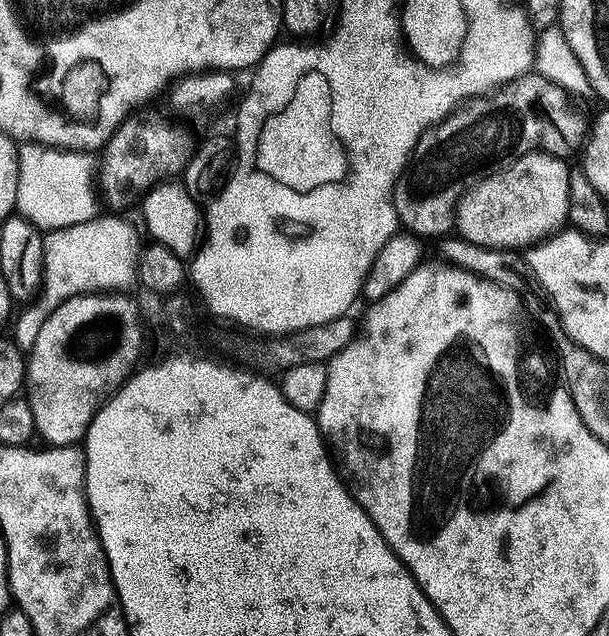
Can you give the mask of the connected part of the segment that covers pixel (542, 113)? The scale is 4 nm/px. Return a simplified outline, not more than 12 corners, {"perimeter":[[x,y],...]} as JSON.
{"perimeter":[[539,75],[419,138],[395,184],[410,234],[455,227],[447,178],[571,157],[589,119]]}

